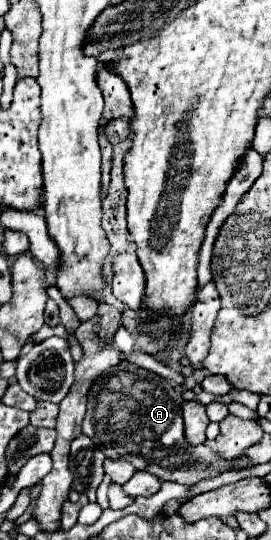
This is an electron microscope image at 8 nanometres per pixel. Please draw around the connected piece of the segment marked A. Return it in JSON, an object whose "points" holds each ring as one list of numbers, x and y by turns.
{"points":[[120,362,118,368,114,368,114,398,108,398,106,390,108,386,104,378,98,378,92,384,88,392,88,412,82,424,82,432,106,454,106,458,128,460,134,468,146,468,146,472,158,476,160,480,174,480,184,486,192,486,202,478,214,478,222,474,218,470,218,466,222,466,222,458,214,454,210,446,200,444,198,452,186,450,188,442,184,440,182,430,182,394,174,380,160,378,154,372,142,370,130,362]]}

